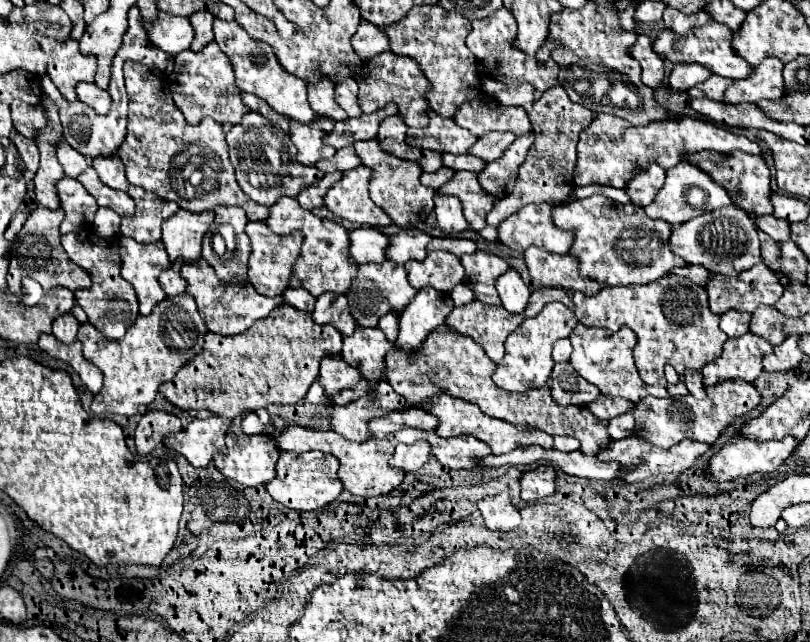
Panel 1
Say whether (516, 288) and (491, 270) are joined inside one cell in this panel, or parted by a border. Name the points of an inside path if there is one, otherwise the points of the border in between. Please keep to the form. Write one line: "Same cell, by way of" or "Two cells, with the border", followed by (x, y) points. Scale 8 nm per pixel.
Two cells, with the border (501, 305), (501, 299), (496, 291), (495, 282), (499, 279), (499, 276), (507, 272), (508, 267)

